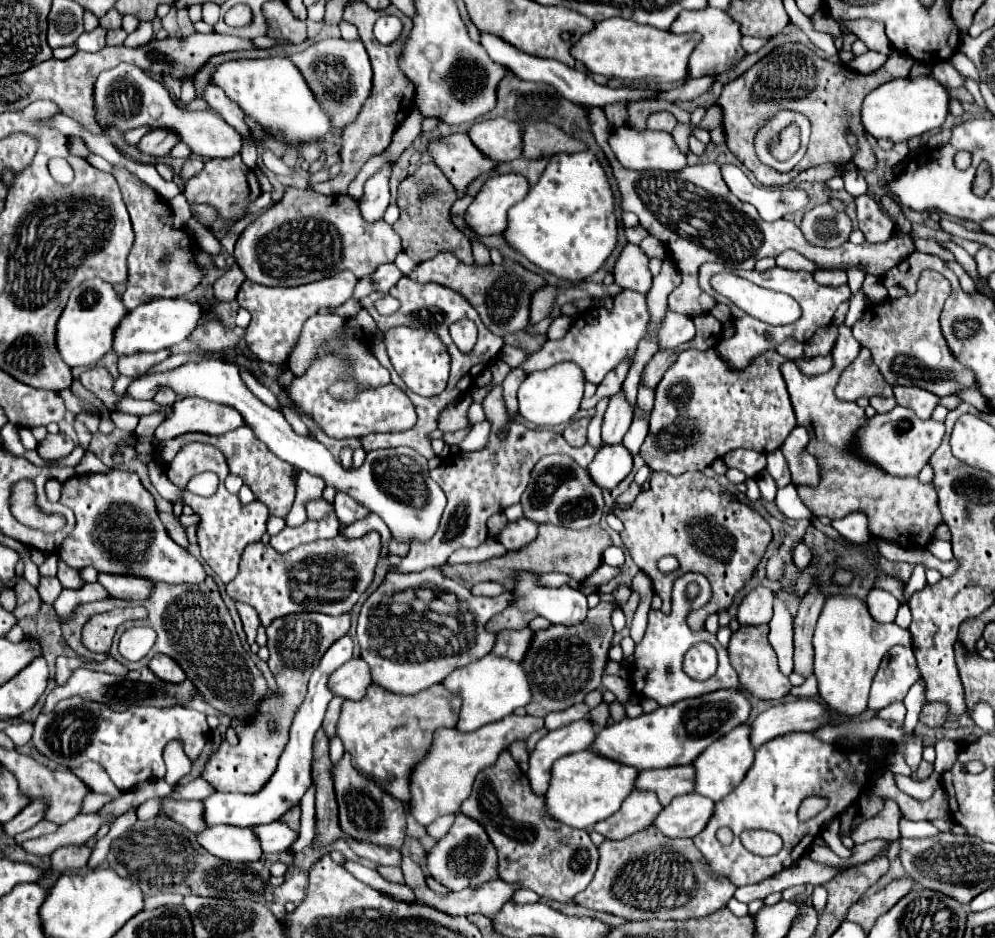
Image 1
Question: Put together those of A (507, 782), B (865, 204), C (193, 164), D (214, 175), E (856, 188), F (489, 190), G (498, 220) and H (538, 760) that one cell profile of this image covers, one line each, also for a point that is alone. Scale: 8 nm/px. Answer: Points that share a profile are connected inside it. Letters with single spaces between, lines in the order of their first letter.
A
B
C
D
E
F G
H

